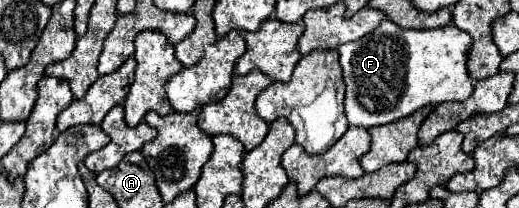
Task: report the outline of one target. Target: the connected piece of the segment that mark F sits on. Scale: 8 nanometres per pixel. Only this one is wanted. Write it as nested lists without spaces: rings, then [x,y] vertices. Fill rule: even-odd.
[[[383,20],[379,28],[363,36],[361,40],[341,44],[337,50],[341,54],[341,68],[343,68],[343,78],[347,84],[345,92],[345,114],[351,126],[363,126],[363,128],[373,128],[373,126],[383,126],[391,124],[399,118],[411,116],[415,110],[427,106],[427,104],[441,104],[445,98],[469,98],[473,94],[473,80],[467,72],[467,52],[471,48],[471,36],[463,30],[459,30],[453,24],[447,24],[443,28],[435,30],[407,30],[391,20]]]

